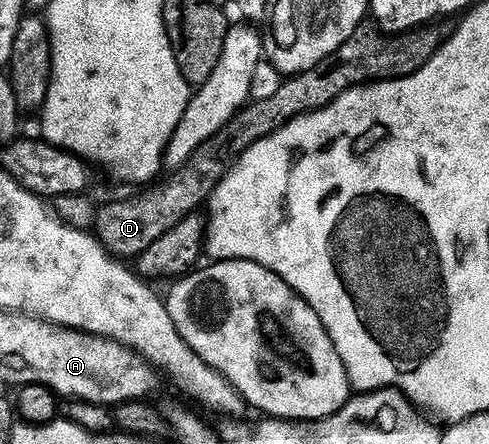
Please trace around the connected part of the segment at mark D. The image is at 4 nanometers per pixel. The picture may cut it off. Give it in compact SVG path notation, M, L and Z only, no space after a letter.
M430 23L422 28L412 29L409 33L396 35L383 33L376 27L357 29L355 35L351 35L351 39L347 39L347 43L339 47L339 51L323 59L319 67L311 67L311 71L303 71L296 77L288 78L284 82L286 85L279 86L270 97L265 97L262 101L254 100L246 105L224 130L226 154L219 149L210 148L206 161L189 161L170 176L173 178L162 189L153 189L134 201L113 201L110 205L100 206L95 222L97 240L108 253L118 259L140 257L143 251L147 251L147 247L151 247L151 243L167 235L167 231L174 229L186 217L196 214L200 210L197 208L200 205L202 208L208 202L225 176L231 159L241 157L252 145L259 143L264 137L270 137L287 122L317 109L326 109L332 101L338 101L348 89L356 89L382 79L410 77L412 73L418 73L449 40L451 29L445 25L448 24Z

